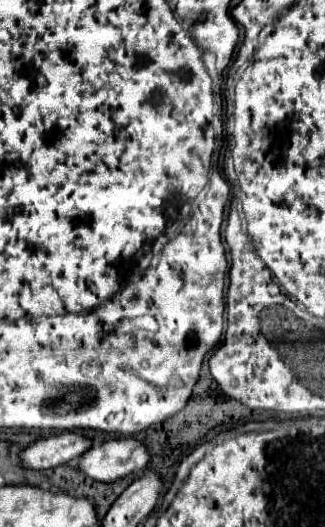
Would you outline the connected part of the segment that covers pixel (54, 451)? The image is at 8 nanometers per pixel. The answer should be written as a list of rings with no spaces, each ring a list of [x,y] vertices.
[[[58,433],[48,439],[40,439],[30,443],[24,451],[20,451],[20,467],[24,469],[52,469],[68,463],[70,459],[82,455],[90,449],[92,441],[80,433]]]

